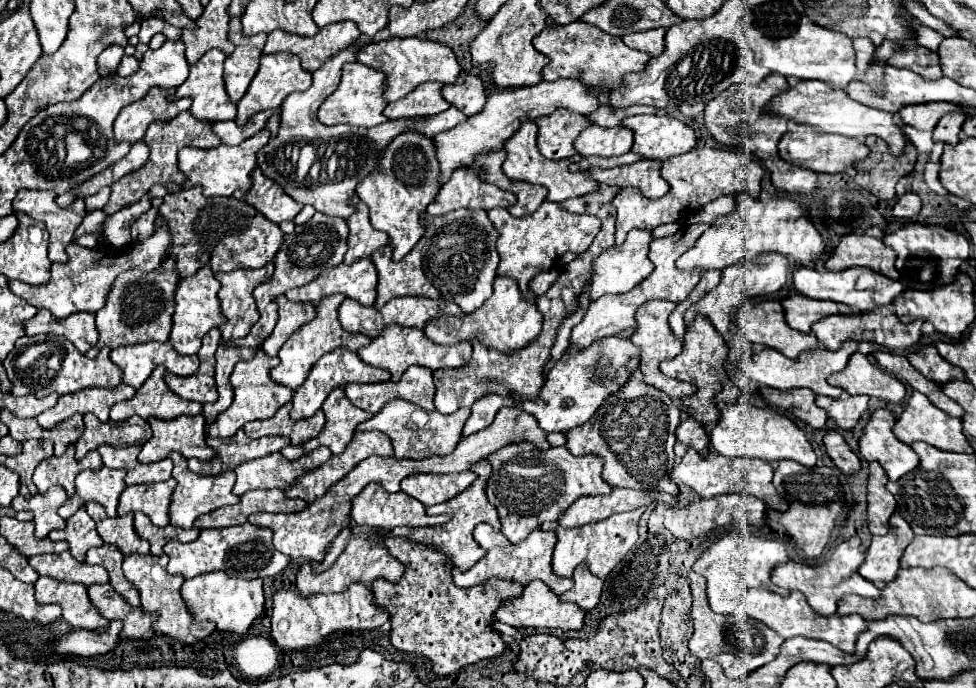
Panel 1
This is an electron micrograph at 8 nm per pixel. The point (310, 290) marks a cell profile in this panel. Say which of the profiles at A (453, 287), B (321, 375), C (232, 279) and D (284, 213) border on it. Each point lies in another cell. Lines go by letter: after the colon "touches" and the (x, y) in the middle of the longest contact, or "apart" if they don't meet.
A: touches (377, 280)
B: apart
C: apart
D: apart

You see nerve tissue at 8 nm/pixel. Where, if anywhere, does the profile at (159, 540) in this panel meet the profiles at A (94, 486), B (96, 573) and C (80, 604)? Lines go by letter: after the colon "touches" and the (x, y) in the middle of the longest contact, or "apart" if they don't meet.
A: apart
B: apart
C: apart

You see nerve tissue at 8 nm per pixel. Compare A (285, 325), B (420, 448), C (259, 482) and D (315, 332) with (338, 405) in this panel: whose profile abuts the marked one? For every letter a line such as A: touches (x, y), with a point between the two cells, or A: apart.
A: apart
B: touches (362, 422)
C: touches (305, 453)
D: apart

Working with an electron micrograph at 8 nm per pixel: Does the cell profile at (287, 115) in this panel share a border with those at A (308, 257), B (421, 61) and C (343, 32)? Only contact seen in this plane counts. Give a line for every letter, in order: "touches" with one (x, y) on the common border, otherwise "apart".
A: touches (331, 215)
B: touches (357, 50)
C: touches (335, 54)

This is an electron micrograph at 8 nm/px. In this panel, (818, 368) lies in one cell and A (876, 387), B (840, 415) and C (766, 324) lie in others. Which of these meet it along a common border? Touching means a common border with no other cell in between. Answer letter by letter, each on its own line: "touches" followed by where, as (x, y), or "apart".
A: touches (836, 372)
B: touches (830, 396)
C: touches (794, 358)

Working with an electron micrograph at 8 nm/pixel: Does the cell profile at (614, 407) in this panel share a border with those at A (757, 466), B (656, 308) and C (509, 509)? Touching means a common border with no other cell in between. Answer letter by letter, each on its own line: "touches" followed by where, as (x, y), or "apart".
A: touches (669, 474)
B: touches (657, 388)
C: touches (594, 455)

